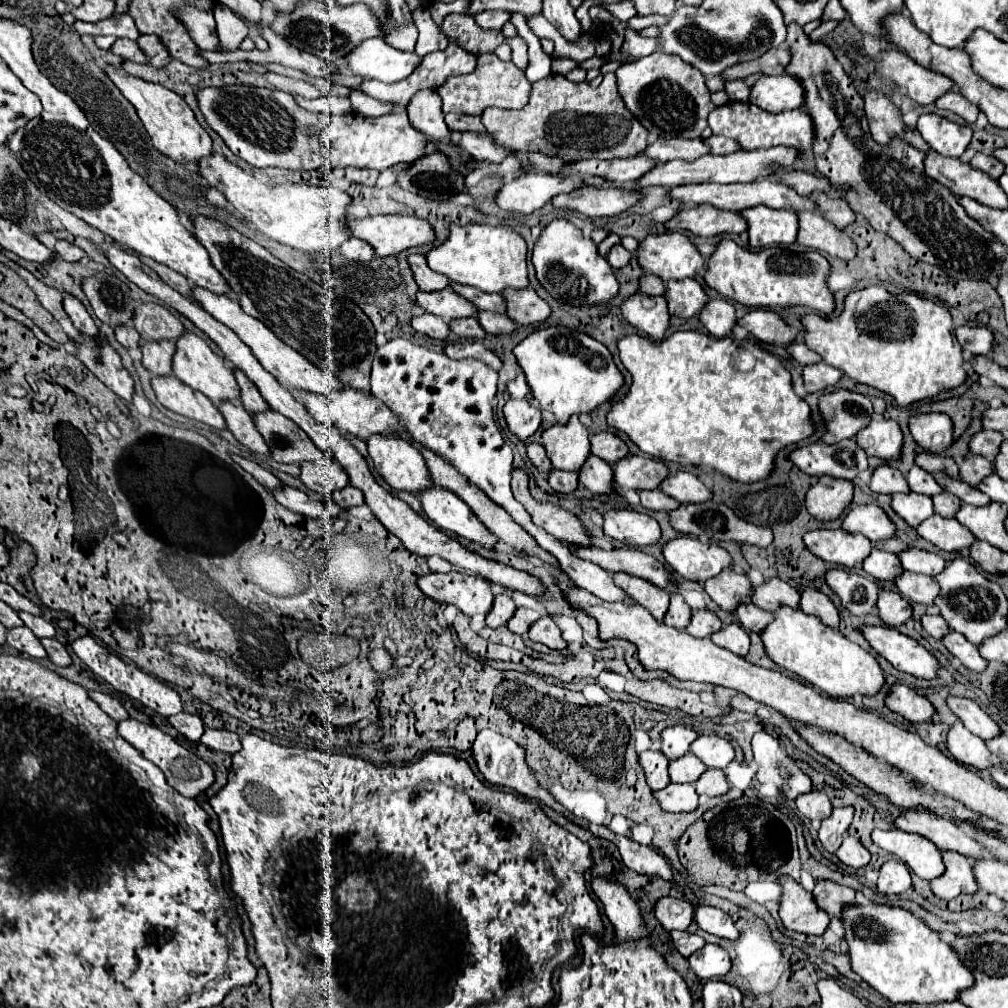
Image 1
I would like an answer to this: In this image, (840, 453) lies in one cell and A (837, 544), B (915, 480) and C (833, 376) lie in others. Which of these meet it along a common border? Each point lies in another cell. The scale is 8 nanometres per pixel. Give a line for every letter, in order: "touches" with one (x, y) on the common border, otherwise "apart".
A: apart
B: apart
C: apart

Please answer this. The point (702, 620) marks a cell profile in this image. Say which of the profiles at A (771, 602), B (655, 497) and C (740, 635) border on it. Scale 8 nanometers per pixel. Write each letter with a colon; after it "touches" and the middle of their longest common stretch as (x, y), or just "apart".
A: apart
B: apart
C: touches (717, 631)

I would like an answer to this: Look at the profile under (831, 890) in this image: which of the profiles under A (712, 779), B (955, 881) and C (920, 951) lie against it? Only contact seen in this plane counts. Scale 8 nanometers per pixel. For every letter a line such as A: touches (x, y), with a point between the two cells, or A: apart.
A: apart
B: apart
C: touches (845, 907)

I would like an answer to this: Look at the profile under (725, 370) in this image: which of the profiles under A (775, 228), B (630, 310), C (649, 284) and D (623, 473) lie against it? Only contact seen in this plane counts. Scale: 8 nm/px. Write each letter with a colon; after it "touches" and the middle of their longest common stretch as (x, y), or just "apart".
A: apart
B: touches (649, 337)
C: apart
D: touches (654, 457)

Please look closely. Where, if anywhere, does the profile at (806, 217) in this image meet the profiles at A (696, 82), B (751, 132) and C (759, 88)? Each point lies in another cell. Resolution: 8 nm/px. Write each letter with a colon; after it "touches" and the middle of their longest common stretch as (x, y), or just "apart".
A: apart
B: apart
C: apart

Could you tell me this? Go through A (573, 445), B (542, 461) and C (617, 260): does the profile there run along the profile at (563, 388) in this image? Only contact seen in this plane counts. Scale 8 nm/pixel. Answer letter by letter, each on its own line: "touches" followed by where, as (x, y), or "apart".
A: touches (567, 419)
B: apart
C: apart

